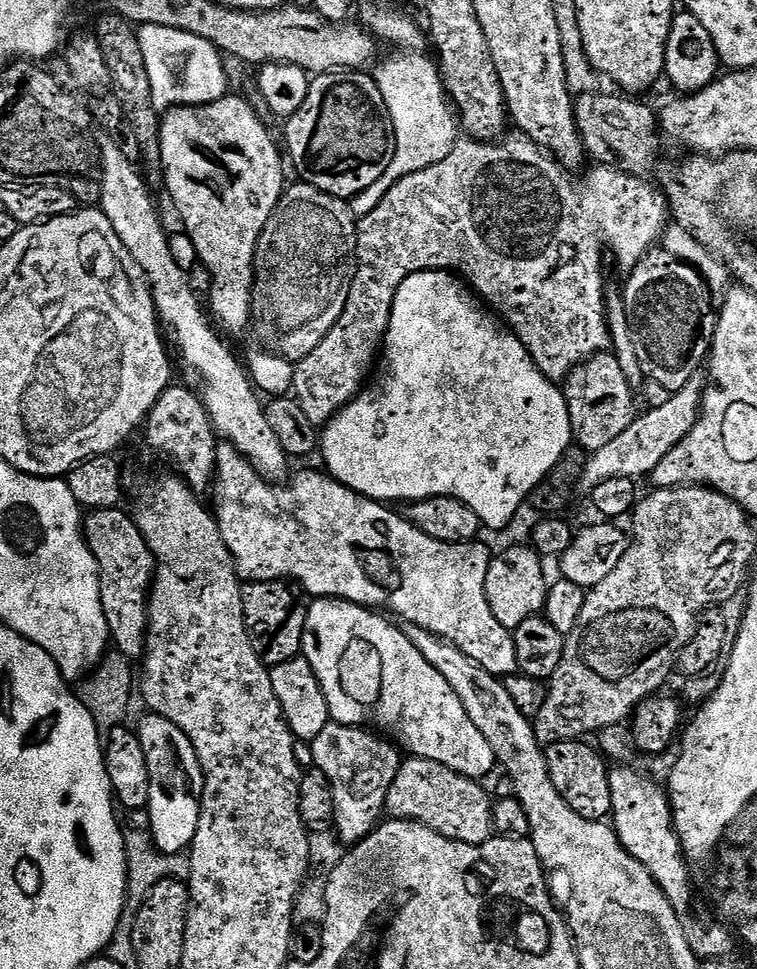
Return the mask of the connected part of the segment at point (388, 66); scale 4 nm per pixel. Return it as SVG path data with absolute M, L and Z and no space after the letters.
M396 52L389 60L381 59L375 65L374 79L378 90L382 90L382 98L394 126L396 153L390 166L386 166L386 174L382 174L374 186L352 197L350 207L352 215L357 218L370 214L374 206L382 202L390 186L418 170L426 170L426 166L434 166L434 162L442 162L442 158L446 158L446 154L450 154L456 145L458 120L446 99L439 67L433 57L428 56L419 56L416 52Z

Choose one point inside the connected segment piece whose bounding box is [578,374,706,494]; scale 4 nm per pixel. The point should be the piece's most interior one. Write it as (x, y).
(636, 452)

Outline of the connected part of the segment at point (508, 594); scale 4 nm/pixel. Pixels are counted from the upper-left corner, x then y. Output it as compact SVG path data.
M531 546L514 547L493 555L486 574L486 602L490 602L490 610L494 610L494 618L498 618L502 626L515 630L526 618L543 613L550 587L543 563L540 553Z

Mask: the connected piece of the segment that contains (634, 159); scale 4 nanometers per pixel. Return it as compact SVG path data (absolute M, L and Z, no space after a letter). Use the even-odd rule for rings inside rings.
M599 90L594 93L587 93L585 96L575 97L574 107L576 109L576 126L578 128L578 134L582 138L582 142L584 143L584 151L587 153L589 157L592 156L597 165L606 167L606 168L617 168L620 172L626 172L629 176L634 176L637 178L643 177L645 174L643 172L648 172L652 167L656 164L656 155L660 152L660 144L662 145L662 133L658 127L658 116L655 111L651 112L650 109L647 108L646 105L640 101L640 98L629 98L624 94L616 94L620 96L607 96L604 90Z

